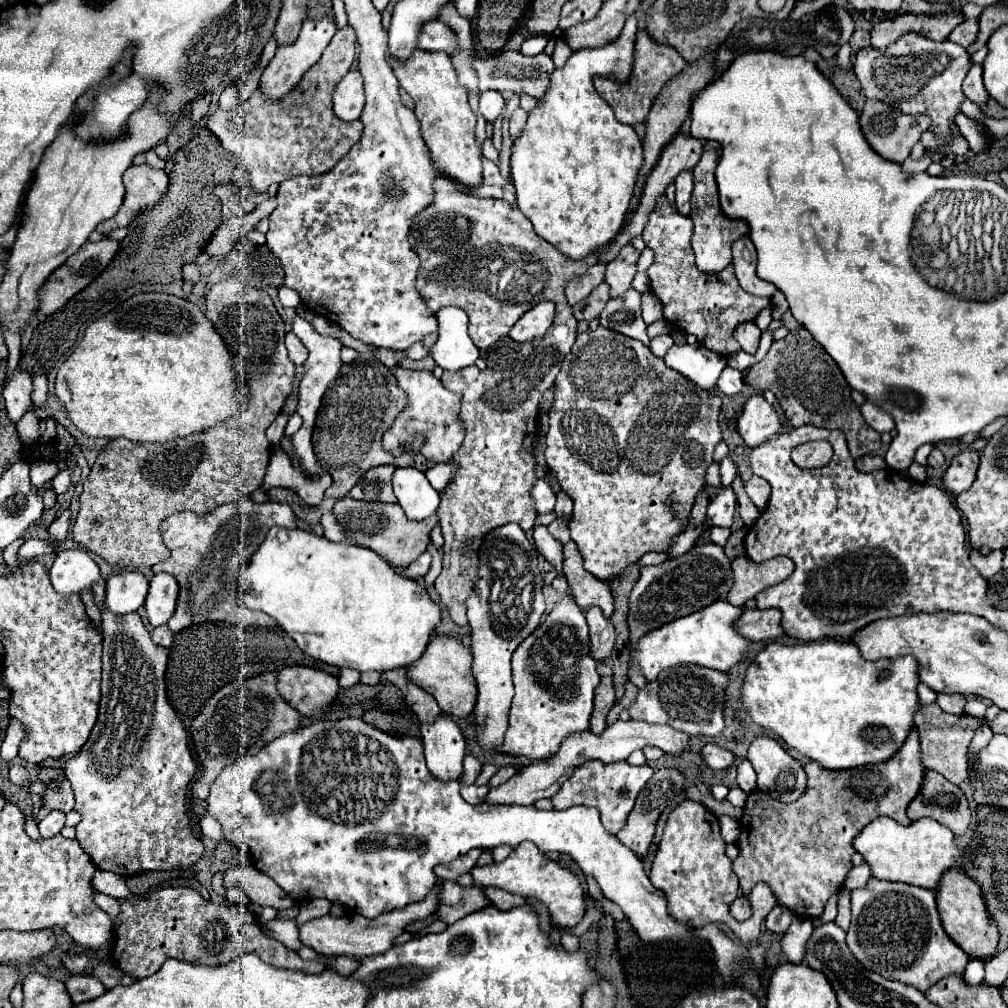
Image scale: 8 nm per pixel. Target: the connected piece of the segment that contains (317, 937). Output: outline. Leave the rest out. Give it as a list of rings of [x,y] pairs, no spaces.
[[[439,884],[425,896],[425,900],[421,902],[415,902],[407,908],[401,908],[401,910],[395,910],[395,912],[385,912],[381,916],[377,916],[375,920],[367,920],[363,916],[341,916],[341,918],[335,918],[335,916],[321,916],[321,918],[313,918],[309,922],[305,922],[299,932],[301,932],[301,940],[305,946],[313,948],[315,952],[323,954],[323,956],[347,956],[347,958],[353,958],[353,960],[361,960],[365,956],[375,956],[375,954],[383,954],[387,952],[395,938],[401,936],[405,932],[405,926],[409,924],[415,924],[417,920],[419,922],[425,922],[429,920],[437,908],[439,908]]]

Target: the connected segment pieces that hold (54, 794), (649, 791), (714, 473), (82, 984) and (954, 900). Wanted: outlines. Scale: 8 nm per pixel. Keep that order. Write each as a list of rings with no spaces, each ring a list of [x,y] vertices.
[[[61,782],[59,786],[51,788],[45,796],[45,804],[51,808],[51,810],[61,810],[61,812],[71,812],[73,810],[73,804],[75,804],[75,798],[73,798],[73,790],[69,784]]]
[[[661,768],[655,772],[655,776],[645,784],[645,788],[639,792],[637,796],[637,802],[627,818],[627,824],[621,828],[621,832],[617,834],[617,838],[629,848],[633,850],[637,856],[645,856],[647,854],[647,848],[653,840],[653,834],[655,834],[655,826],[657,826],[657,820],[661,816],[661,812],[669,806],[669,800],[673,800],[673,794],[681,794],[683,792],[683,774],[679,774],[675,768]]]
[[[711,464],[709,466],[709,470],[707,470],[707,476],[705,476],[705,484],[707,486],[711,486],[715,492],[713,492],[713,496],[711,498],[715,498],[717,496],[717,492],[719,492],[719,488],[721,488],[721,478],[719,478],[719,464]]]
[[[67,976],[65,988],[67,988],[67,994],[71,996],[73,1004],[87,1002],[105,992],[105,986],[97,978],[91,978],[91,976]]]
[[[951,868],[943,874],[941,884],[935,890],[935,898],[937,898],[941,924],[955,944],[959,944],[967,954],[973,954],[979,958],[995,952],[995,946],[999,942],[999,932],[997,932],[997,926],[987,916],[985,902],[981,898],[981,888],[977,886],[977,882],[973,882],[963,870]]]

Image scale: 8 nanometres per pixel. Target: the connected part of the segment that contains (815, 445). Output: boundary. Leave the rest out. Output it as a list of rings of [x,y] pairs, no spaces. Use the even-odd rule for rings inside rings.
[[[807,442],[793,450],[791,456],[799,468],[821,468],[831,460],[833,448],[827,442]]]

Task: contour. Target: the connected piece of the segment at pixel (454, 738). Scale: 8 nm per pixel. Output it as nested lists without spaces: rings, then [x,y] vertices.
[[[437,714],[433,722],[421,724],[427,766],[439,780],[457,780],[463,768],[465,738],[447,714]]]

